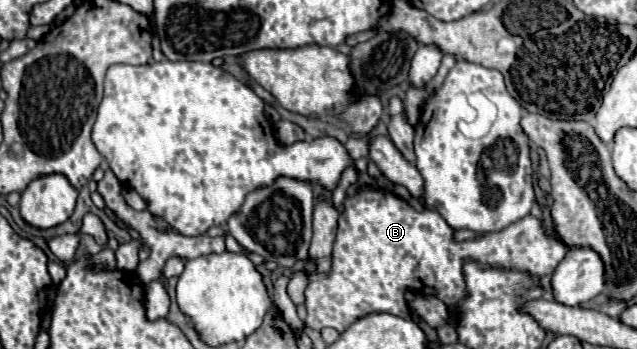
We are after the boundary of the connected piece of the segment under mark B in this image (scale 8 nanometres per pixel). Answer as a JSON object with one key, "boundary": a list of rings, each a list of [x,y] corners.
{"boundary":[[[389,189],[357,191],[349,195],[343,205],[345,209],[339,217],[339,231],[331,253],[331,269],[327,273],[317,273],[315,259],[305,263],[305,273],[309,277],[305,289],[305,325],[317,331],[333,327],[341,333],[359,317],[375,311],[409,319],[411,313],[405,303],[407,289],[421,295],[435,295],[447,307],[455,307],[469,297],[463,273],[467,261],[541,277],[551,275],[569,251],[563,243],[547,239],[541,221],[533,215],[519,219],[503,231],[457,243],[453,239],[455,229],[449,227],[437,211],[415,211]]]}

